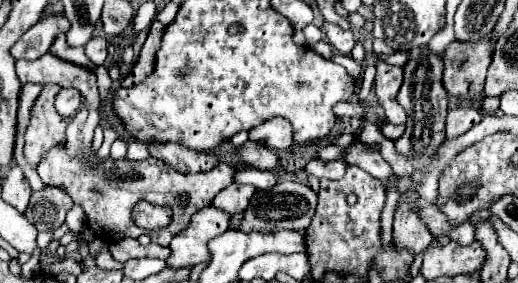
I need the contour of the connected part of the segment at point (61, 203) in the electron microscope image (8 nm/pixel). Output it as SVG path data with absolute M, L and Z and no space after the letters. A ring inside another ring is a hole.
M48 187L32 193L24 215L38 231L54 231L64 223L64 217L72 205L72 199L64 191Z

